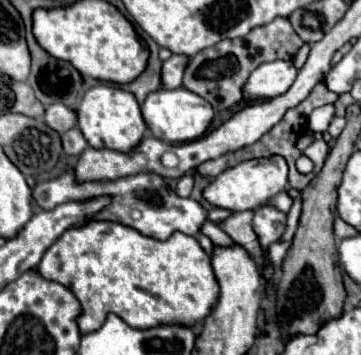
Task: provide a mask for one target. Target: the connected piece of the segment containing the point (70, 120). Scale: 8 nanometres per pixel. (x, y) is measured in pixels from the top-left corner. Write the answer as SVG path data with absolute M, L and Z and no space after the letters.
M49 105L45 111L45 123L59 133L65 133L77 125L77 113L67 105Z

